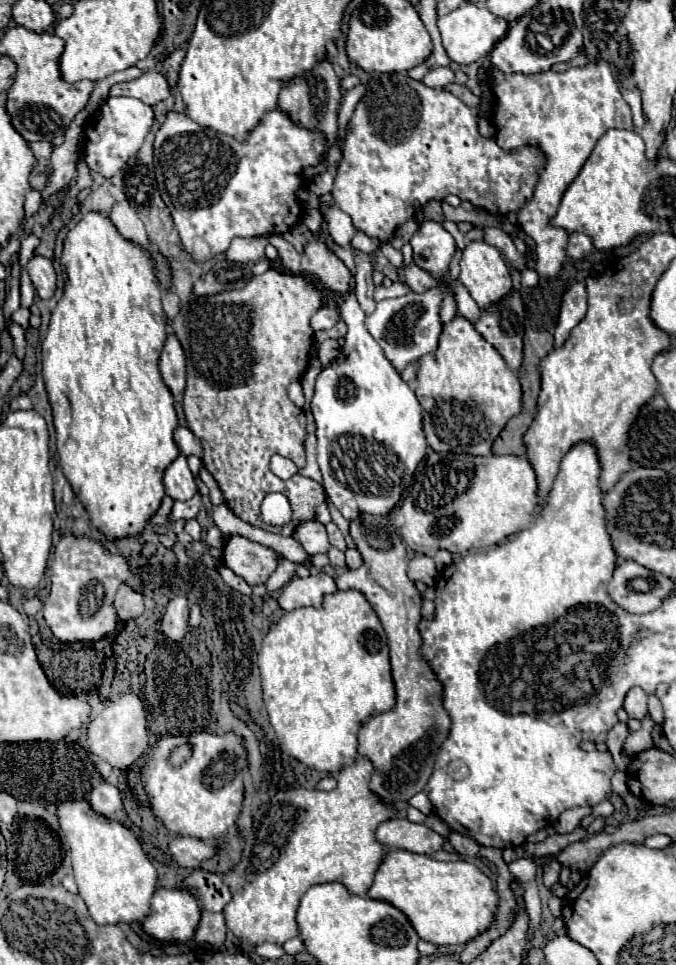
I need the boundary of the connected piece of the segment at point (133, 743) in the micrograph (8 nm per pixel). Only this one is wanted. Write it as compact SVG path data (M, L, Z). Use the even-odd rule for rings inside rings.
M122 694L114 704L108 704L104 712L88 722L86 742L90 754L106 760L112 768L126 770L148 746L148 722L142 700L134 694Z

